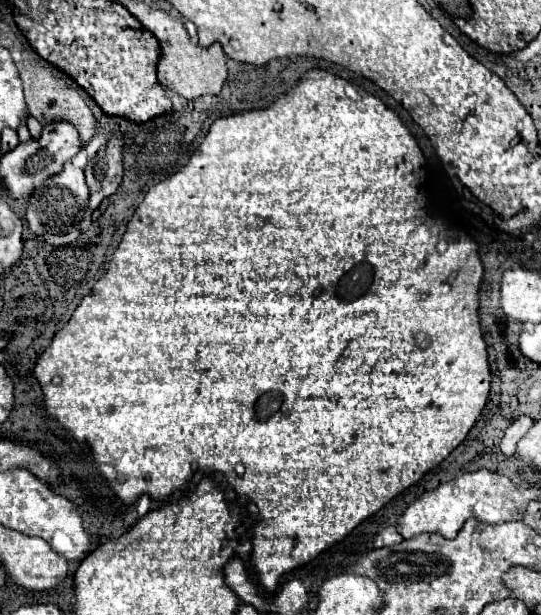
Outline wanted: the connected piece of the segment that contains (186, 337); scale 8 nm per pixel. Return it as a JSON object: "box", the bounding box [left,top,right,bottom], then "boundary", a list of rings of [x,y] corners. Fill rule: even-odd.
{"box":[34,69,490,591],"boundary":[[[312,69],[312,71],[306,71],[302,75],[302,79],[298,81],[296,87],[292,87],[288,93],[280,95],[272,105],[268,105],[264,109],[252,109],[252,111],[244,111],[244,113],[238,113],[238,115],[228,115],[228,117],[216,119],[210,125],[208,135],[204,137],[200,147],[188,159],[188,163],[180,171],[176,171],[172,177],[168,177],[168,179],[160,181],[158,185],[150,187],[150,191],[146,193],[144,201],[140,203],[140,207],[136,209],[134,217],[130,219],[128,229],[126,229],[126,233],[122,237],[122,243],[114,251],[114,259],[110,263],[110,269],[94,285],[92,293],[82,299],[82,303],[74,311],[72,319],[68,321],[68,325],[62,331],[56,333],[52,345],[38,357],[36,367],[34,367],[34,375],[36,375],[36,379],[38,379],[38,383],[42,385],[42,391],[44,391],[47,412],[58,423],[62,423],[74,435],[76,441],[86,441],[92,447],[98,471],[108,479],[110,487],[116,491],[116,495],[126,505],[134,503],[142,493],[148,493],[154,501],[164,501],[176,489],[184,489],[186,483],[192,481],[196,473],[198,475],[204,473],[206,467],[210,467],[214,471],[222,471],[226,475],[228,485],[232,485],[236,493],[244,493],[246,499],[250,503],[254,503],[256,509],[258,509],[260,523],[254,527],[252,563],[254,563],[254,567],[258,571],[258,581],[260,581],[260,585],[266,591],[274,591],[274,587],[278,587],[278,581],[280,581],[280,577],[284,573],[304,565],[306,561],[314,559],[324,549],[328,549],[334,543],[342,541],[362,519],[366,519],[372,513],[376,513],[378,509],[382,509],[390,499],[394,499],[406,487],[416,483],[432,467],[442,463],[466,439],[468,431],[472,429],[472,425],[476,423],[478,415],[482,413],[482,409],[484,409],[484,405],[488,401],[488,391],[490,391],[488,351],[486,351],[486,341],[484,341],[482,331],[480,331],[480,317],[478,317],[478,307],[480,307],[478,291],[480,291],[480,283],[482,283],[482,277],[484,277],[484,267],[482,267],[482,261],[480,261],[478,251],[476,251],[478,245],[470,237],[460,237],[458,239],[458,237],[450,235],[448,231],[430,231],[430,219],[432,217],[426,211],[426,195],[424,195],[424,179],[426,179],[424,177],[426,175],[426,167],[424,165],[426,165],[426,161],[424,161],[424,155],[422,155],[416,139],[404,127],[400,117],[394,111],[390,111],[380,99],[376,99],[376,97],[372,97],[366,91],[360,89],[360,101],[350,101],[344,95],[346,83],[348,83],[346,79],[342,79],[342,77],[334,75],[334,73],[328,73],[324,69]],[[238,463],[244,465],[244,471],[240,475],[236,473],[236,465]]]}

